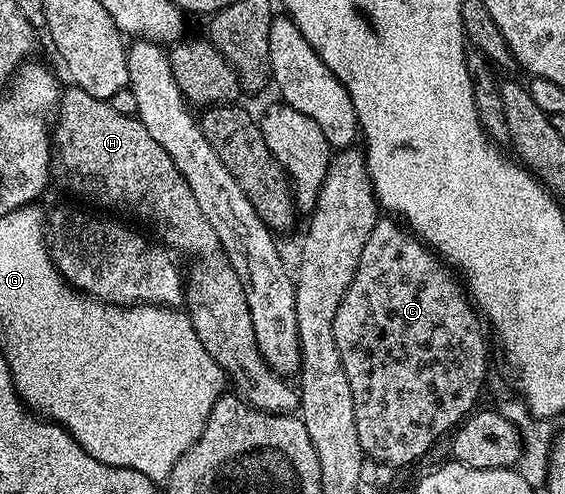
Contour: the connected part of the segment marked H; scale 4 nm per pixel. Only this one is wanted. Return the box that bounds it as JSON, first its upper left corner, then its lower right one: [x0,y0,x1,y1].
[52,86,298,415]

